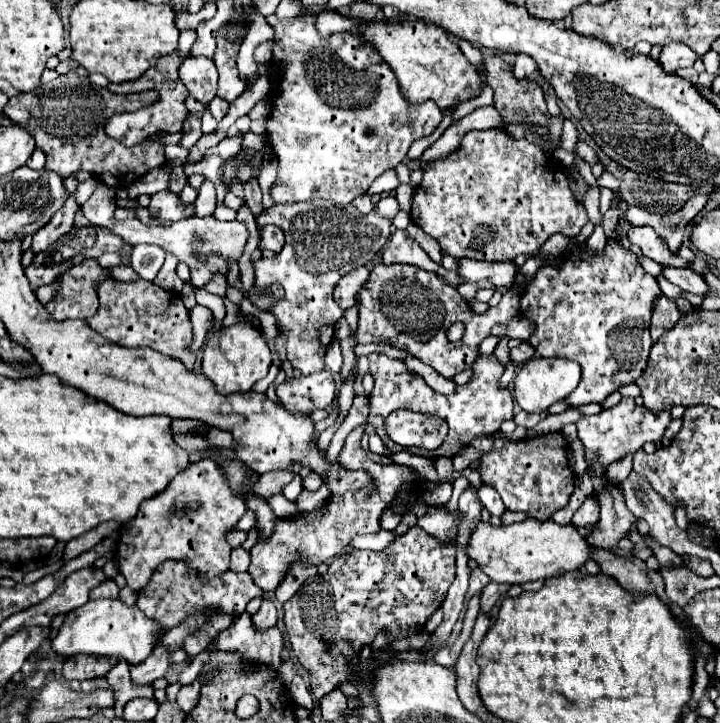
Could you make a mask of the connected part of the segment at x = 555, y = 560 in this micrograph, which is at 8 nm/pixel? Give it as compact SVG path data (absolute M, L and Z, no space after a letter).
M525 519L521 523L499 527L479 521L467 543L467 557L477 561L479 569L491 581L513 585L563 575L565 571L577 571L589 561L589 551L591 547L575 525L557 525L555 521L541 523L537 519Z

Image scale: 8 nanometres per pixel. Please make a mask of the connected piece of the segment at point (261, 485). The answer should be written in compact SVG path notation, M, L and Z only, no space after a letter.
M287 469L287 471L263 473L263 475L259 477L259 481L255 483L253 493L259 495L259 497L263 497L263 499L269 499L269 497L281 493L281 489L283 489L287 483L291 483L293 477L295 477L295 473L293 473L291 469Z

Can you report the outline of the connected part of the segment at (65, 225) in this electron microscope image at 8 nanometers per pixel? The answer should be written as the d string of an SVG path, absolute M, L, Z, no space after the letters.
M67 177L65 185L69 189L69 199L65 201L65 205L55 213L55 217L43 227L39 229L39 233L33 235L33 243L31 243L31 251L43 253L47 251L51 245L55 245L63 235L67 235L73 229L73 219L75 219L75 211L79 209L79 205L75 203L75 187L77 187L77 179L75 177Z

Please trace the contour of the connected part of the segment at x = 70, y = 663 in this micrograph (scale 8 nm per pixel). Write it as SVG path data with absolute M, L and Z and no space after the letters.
M83 657L83 659L67 659L63 663L63 677L69 681L87 681L95 677L105 677L109 669L117 665L117 661L103 661L99 657Z

